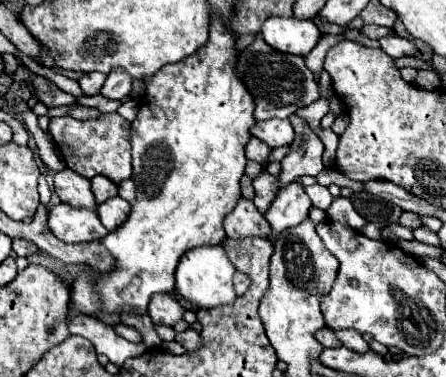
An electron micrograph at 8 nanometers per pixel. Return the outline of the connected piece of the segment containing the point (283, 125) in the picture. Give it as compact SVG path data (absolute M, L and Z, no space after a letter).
M264 120L264 122L256 122L256 126L250 128L250 134L260 138L262 142L266 142L270 148L278 148L282 146L282 138L288 140L292 138L292 126L286 120Z

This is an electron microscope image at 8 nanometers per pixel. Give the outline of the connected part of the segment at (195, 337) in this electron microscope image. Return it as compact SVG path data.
M188 328L188 330L180 332L180 334L176 334L176 342L182 344L188 352L194 352L200 346L200 334L196 330Z

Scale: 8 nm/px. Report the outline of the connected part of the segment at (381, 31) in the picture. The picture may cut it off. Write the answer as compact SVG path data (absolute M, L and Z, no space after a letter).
M365 24L362 27L361 32L368 38L377 40L384 36L388 36L395 33L393 29L383 26L377 26L374 24Z

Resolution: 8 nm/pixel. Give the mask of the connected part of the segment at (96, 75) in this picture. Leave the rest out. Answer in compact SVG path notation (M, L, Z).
M88 72L78 80L78 84L86 96L94 96L100 92L104 80L106 80L106 76L102 76L100 72Z

